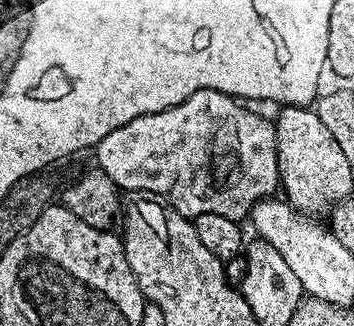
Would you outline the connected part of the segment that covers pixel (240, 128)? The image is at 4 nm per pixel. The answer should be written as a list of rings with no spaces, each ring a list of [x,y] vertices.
[[[199,90],[195,94],[191,94],[191,98],[187,98],[179,106],[171,106],[162,112],[140,116],[123,126],[119,126],[119,130],[111,130],[111,134],[107,134],[107,138],[103,138],[97,143],[95,149],[95,155],[97,155],[97,160],[95,160],[96,167],[105,172],[107,178],[111,178],[111,182],[115,182],[118,188],[125,192],[149,192],[152,196],[160,196],[176,212],[184,216],[195,218],[199,214],[223,214],[223,218],[231,218],[238,222],[244,221],[244,216],[246,219],[259,201],[272,197],[276,193],[273,191],[278,191],[281,183],[279,162],[277,161],[277,130],[274,121],[272,119],[264,120],[259,113],[252,112],[249,108],[252,107],[242,106],[234,97],[222,92]]]

